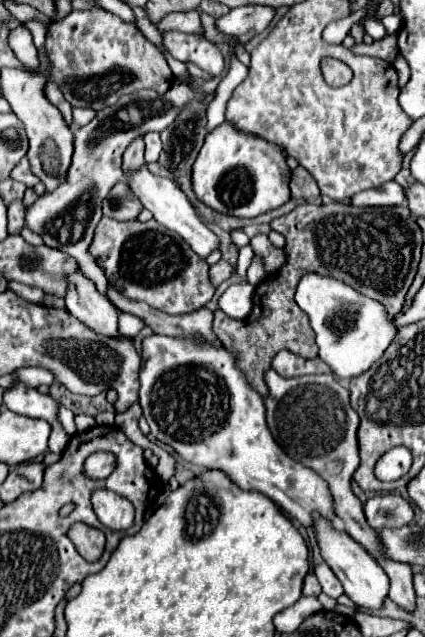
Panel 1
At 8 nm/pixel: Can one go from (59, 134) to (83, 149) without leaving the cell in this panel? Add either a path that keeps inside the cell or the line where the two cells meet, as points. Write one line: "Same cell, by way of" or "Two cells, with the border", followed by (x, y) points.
Two cells, with the border (47, 193), (53, 192), (59, 185), (61, 185), (61, 183), (64, 183), (68, 179), (68, 170), (72, 165), (72, 156), (74, 153), (73, 128)

